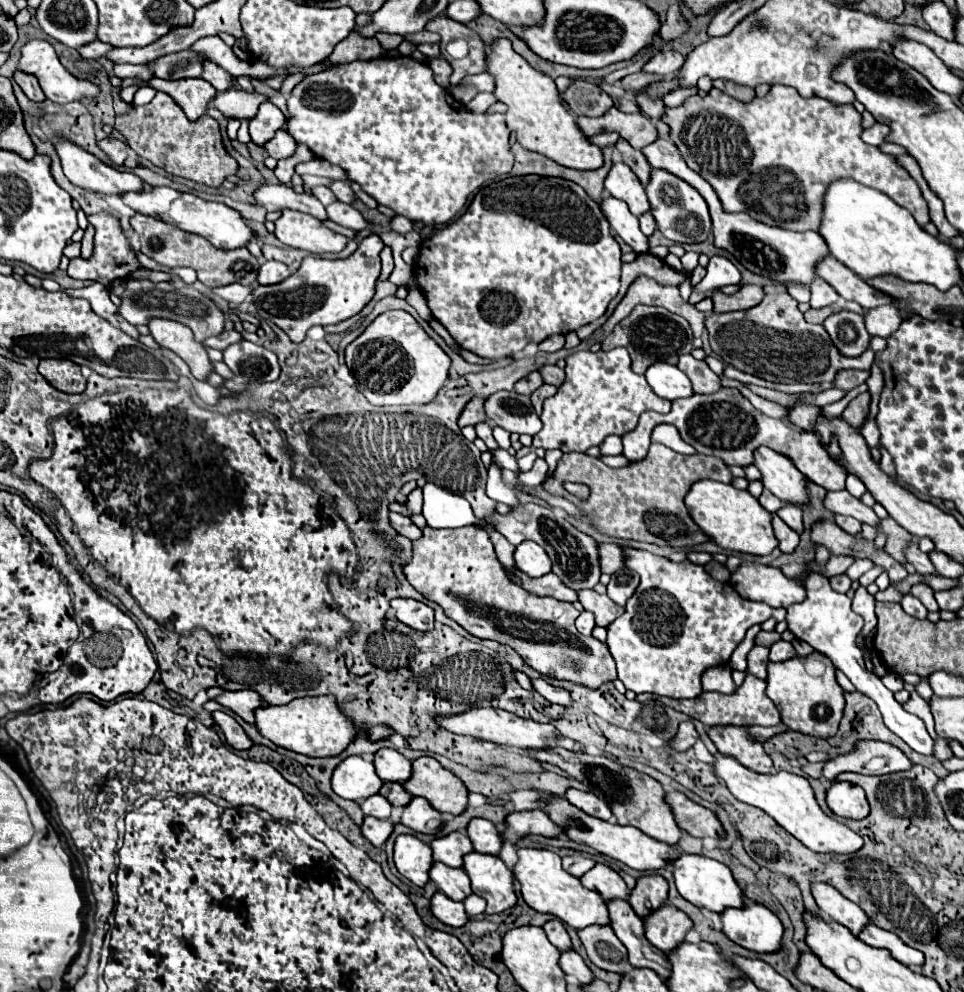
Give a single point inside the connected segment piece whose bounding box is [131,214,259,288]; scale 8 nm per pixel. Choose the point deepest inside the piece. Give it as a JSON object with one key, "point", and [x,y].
{"point":[169,246]}

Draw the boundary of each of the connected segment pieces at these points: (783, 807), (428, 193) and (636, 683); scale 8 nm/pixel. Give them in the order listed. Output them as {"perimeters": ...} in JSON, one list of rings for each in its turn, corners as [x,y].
{"perimeters":[[[[719,752],[715,754],[715,762],[711,766],[713,766],[715,776],[727,784],[729,792],[737,800],[769,812],[769,816],[779,826],[783,826],[789,834],[793,834],[797,840],[801,840],[813,852],[833,852],[833,854],[847,852],[849,854],[849,852],[857,852],[863,846],[863,838],[859,834],[849,830],[845,824],[829,818],[819,808],[819,804],[813,796],[811,784],[805,776],[797,776],[787,770],[779,770],[775,774],[759,774],[759,772],[745,768],[733,756],[719,754]]],[[[409,56],[355,60],[355,62],[349,62],[349,64],[333,64],[323,72],[305,76],[293,88],[291,96],[287,98],[287,112],[289,112],[287,128],[289,128],[289,132],[291,132],[291,136],[295,138],[297,144],[305,144],[315,152],[315,156],[319,156],[319,158],[323,158],[331,164],[341,166],[347,172],[349,180],[355,180],[379,204],[391,208],[395,214],[401,214],[409,220],[431,224],[431,226],[441,226],[441,224],[449,224],[465,208],[467,198],[475,190],[479,190],[487,180],[491,180],[495,176],[507,174],[511,170],[511,164],[513,164],[513,154],[509,150],[509,132],[507,132],[503,114],[499,114],[499,112],[495,112],[495,114],[471,114],[465,106],[453,106],[453,104],[455,104],[455,98],[445,88],[435,84],[431,68],[423,62],[417,62]]],[[[627,548],[627,568],[633,568],[639,576],[641,576],[641,582],[635,590],[635,594],[627,600],[625,604],[625,612],[623,616],[619,616],[617,620],[613,620],[609,626],[607,626],[607,646],[617,662],[617,672],[619,672],[619,680],[625,684],[627,690],[633,690],[635,694],[641,694],[641,692],[653,692],[653,694],[659,694],[659,696],[669,696],[669,698],[695,698],[699,696],[703,690],[701,690],[701,674],[711,668],[711,666],[719,666],[719,664],[727,664],[733,650],[743,642],[745,638],[745,632],[753,626],[753,624],[761,624],[765,622],[767,618],[773,616],[773,608],[767,606],[767,604],[759,604],[759,602],[751,602],[751,600],[743,600],[731,582],[719,582],[719,580],[713,580],[703,566],[699,564],[693,564],[689,560],[685,562],[673,562],[669,558],[661,558],[661,556],[655,556],[651,552],[643,552],[643,550],[633,550],[633,548]]]]}

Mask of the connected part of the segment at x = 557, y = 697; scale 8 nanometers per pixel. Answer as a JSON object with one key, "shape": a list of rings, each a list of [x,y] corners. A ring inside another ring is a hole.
{"shape":[[[525,668],[525,674],[531,678],[533,688],[535,688],[541,696],[545,696],[549,702],[553,702],[553,704],[563,704],[563,706],[571,706],[571,704],[573,704],[571,694],[569,694],[565,688],[557,688],[557,686],[553,686],[553,684],[549,684],[549,682],[547,682],[539,672],[535,672],[533,668],[531,668],[531,672]]]}

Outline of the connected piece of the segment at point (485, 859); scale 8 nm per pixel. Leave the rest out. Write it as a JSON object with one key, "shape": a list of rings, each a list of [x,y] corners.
{"shape":[[[469,852],[463,856],[463,868],[471,878],[473,892],[487,900],[487,914],[499,914],[515,906],[513,874],[499,856]]]}

